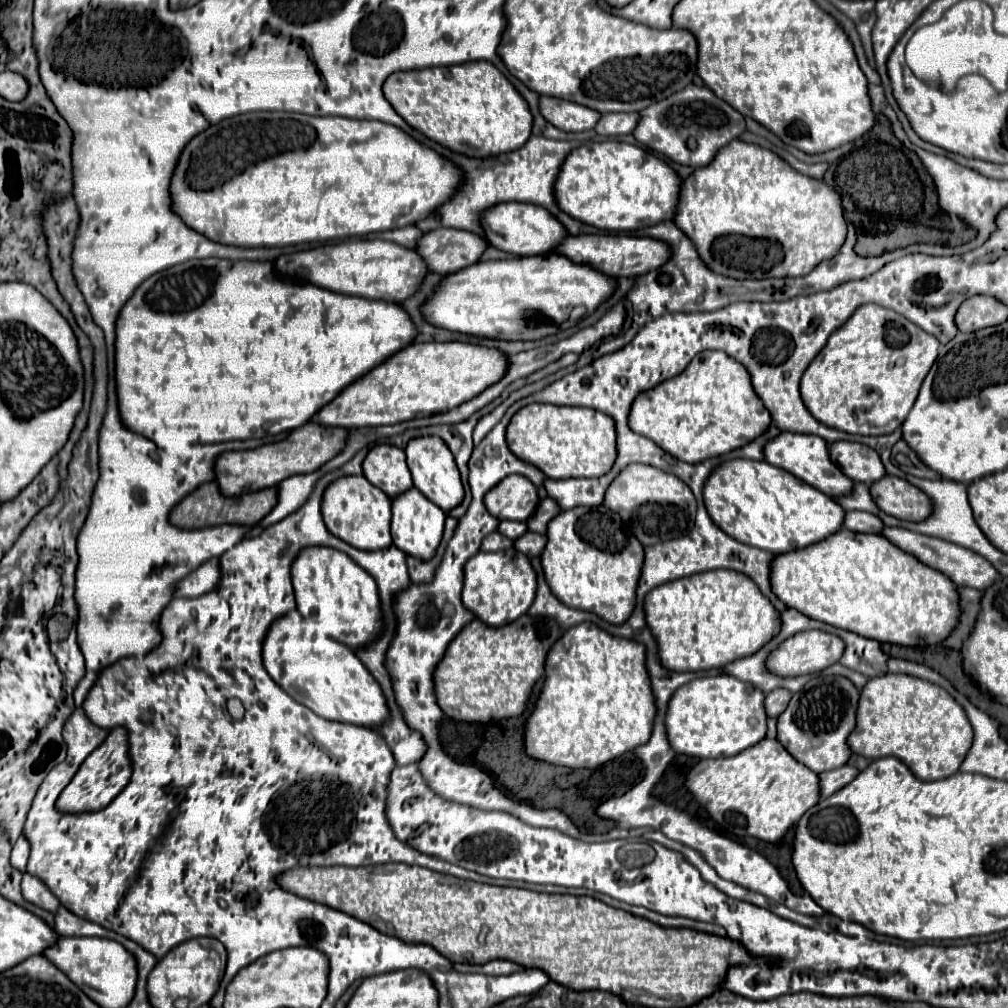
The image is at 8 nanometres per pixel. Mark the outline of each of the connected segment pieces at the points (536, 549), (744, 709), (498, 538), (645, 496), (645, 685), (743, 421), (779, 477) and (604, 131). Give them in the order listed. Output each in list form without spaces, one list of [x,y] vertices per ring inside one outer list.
[[[531,531],[525,537],[521,537],[519,541],[515,541],[515,549],[523,551],[527,557],[539,557],[543,553],[545,545],[547,545],[547,537],[531,533]]]
[[[733,675],[701,677],[675,691],[669,701],[665,725],[669,743],[677,753],[697,759],[731,757],[765,739],[765,693]]]
[[[499,531],[487,535],[487,539],[483,539],[483,543],[481,543],[483,551],[505,551],[511,547],[513,547],[513,541],[507,539],[505,535],[501,535]]]
[[[641,463],[627,465],[623,473],[619,473],[615,483],[611,483],[611,489],[607,489],[605,505],[621,515],[643,545],[655,545],[687,535],[695,525],[697,513],[697,501],[681,479]]]
[[[579,623],[567,629],[559,643],[549,651],[545,667],[545,685],[535,711],[527,719],[525,749],[531,757],[563,767],[599,767],[605,761],[621,757],[627,751],[647,743],[657,715],[655,695],[645,665],[647,651],[641,643],[609,635],[595,623]]]
[[[723,351],[699,353],[681,375],[637,395],[629,413],[629,427],[635,433],[649,437],[667,453],[691,465],[755,441],[771,423],[771,413],[755,393],[751,375]]]
[[[735,459],[715,469],[703,489],[711,519],[737,541],[773,555],[797,551],[843,529],[845,509],[815,487],[767,461]]]
[[[605,113],[599,119],[595,131],[603,137],[615,137],[615,135],[625,135],[633,133],[641,115],[639,113]]]

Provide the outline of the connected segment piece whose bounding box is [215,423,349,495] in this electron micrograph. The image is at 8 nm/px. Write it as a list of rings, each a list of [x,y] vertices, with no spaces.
[[[307,423],[289,433],[287,439],[271,445],[263,445],[249,451],[229,451],[223,453],[215,463],[215,477],[225,495],[243,495],[247,491],[259,491],[263,487],[273,487],[291,475],[313,473],[333,457],[337,457],[349,439],[349,431],[343,427],[325,427],[319,423]]]

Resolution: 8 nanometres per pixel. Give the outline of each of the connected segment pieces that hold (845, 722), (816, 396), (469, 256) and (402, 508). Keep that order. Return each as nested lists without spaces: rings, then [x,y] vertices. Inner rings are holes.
[[[825,675],[809,679],[801,691],[793,693],[785,713],[777,719],[777,739],[779,743],[805,767],[815,773],[831,771],[843,767],[851,749],[847,745],[849,733],[855,729],[857,705],[861,691],[843,675]]]
[[[865,305],[855,311],[843,327],[839,327],[823,347],[821,353],[813,359],[801,379],[801,399],[811,415],[833,429],[853,433],[853,435],[889,435],[899,429],[911,411],[919,387],[931,369],[931,363],[937,359],[939,341],[913,325],[909,319],[901,317],[891,309],[879,305]],[[865,387],[871,387],[871,395],[865,395]]]
[[[435,229],[419,239],[417,251],[435,273],[455,273],[479,261],[489,241],[483,235],[461,229]]]
[[[415,487],[413,491],[405,491],[403,495],[393,499],[393,519],[391,519],[393,545],[399,547],[405,555],[415,557],[419,561],[433,559],[443,539],[443,527],[445,527],[445,513],[427,497],[423,497],[423,493],[419,493]]]

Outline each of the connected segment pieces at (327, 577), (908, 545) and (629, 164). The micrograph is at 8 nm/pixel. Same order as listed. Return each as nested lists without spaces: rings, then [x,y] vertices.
[[[307,547],[291,569],[297,611],[321,637],[331,637],[357,651],[373,643],[385,629],[383,609],[375,579],[353,559],[329,547]]]
[[[885,527],[883,535],[895,543],[897,547],[901,547],[907,553],[917,555],[917,559],[921,559],[923,563],[931,565],[933,569],[939,569],[941,573],[945,573],[947,577],[951,577],[959,587],[973,587],[973,589],[987,589],[993,583],[997,583],[1001,579],[999,571],[995,571],[995,567],[991,563],[987,563],[987,559],[983,559],[981,555],[975,555],[973,551],[967,551],[955,543],[947,543],[941,539],[931,539],[927,535],[919,535],[913,533],[909,529],[899,529],[899,527]]]
[[[601,141],[601,143],[585,143],[567,155],[555,183],[555,197],[559,207],[571,217],[579,219],[581,223],[595,225],[597,229],[607,229],[607,231],[637,231],[637,229],[625,229],[625,225],[627,227],[643,225],[645,229],[661,221],[675,219],[677,205],[681,199],[681,183],[683,179],[677,175],[677,171],[671,169],[671,165],[665,159],[659,159],[655,153],[621,141]]]

